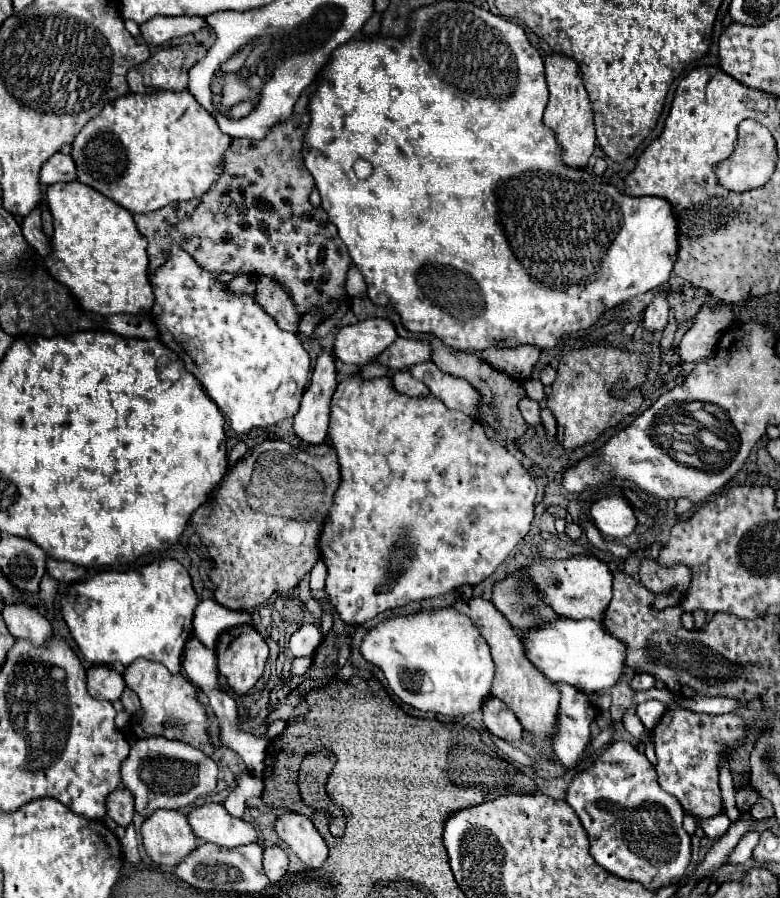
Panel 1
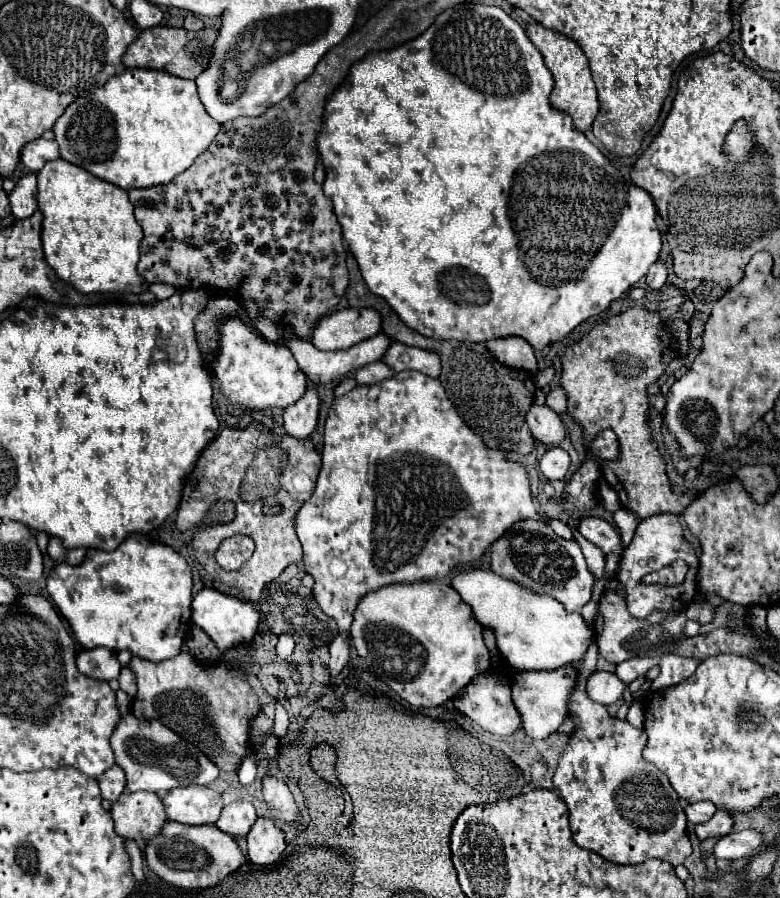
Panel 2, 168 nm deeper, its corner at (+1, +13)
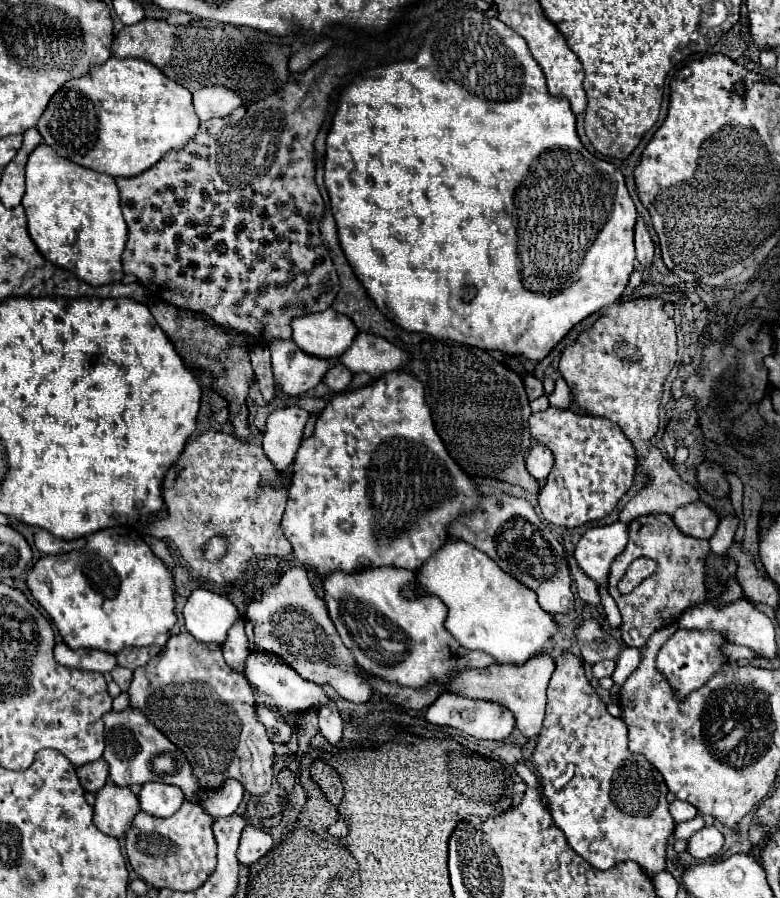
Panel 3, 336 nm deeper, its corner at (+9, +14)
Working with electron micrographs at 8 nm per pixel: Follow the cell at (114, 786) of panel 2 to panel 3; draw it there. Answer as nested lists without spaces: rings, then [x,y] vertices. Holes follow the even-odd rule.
[[[100,758],[94,764],[86,764],[82,768],[76,768],[76,774],[78,774],[84,790],[96,794],[108,782],[108,764],[106,764],[106,760]]]

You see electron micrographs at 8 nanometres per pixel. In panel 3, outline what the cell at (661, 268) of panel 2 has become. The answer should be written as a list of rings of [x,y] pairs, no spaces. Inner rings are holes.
[[[642,218],[636,224],[636,236],[634,238],[636,238],[636,258],[638,258],[638,262],[644,268],[650,268],[652,260],[654,260],[654,242],[652,242]]]

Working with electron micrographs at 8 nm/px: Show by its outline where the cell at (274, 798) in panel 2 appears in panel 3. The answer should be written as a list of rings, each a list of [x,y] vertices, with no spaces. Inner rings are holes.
[[[188,632],[172,636],[166,648],[154,656],[148,664],[134,670],[130,684],[130,708],[138,708],[146,718],[172,740],[188,758],[194,768],[194,776],[202,780],[202,788],[214,790],[228,778],[236,778],[252,796],[264,796],[272,788],[272,764],[274,746],[270,744],[266,726],[258,720],[254,710],[254,692],[244,676],[236,674],[224,660],[218,644],[202,644]]]

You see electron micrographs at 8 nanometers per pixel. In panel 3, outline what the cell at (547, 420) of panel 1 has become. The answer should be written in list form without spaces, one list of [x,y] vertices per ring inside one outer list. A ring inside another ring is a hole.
[[[558,378],[556,380],[556,386],[554,386],[554,390],[552,390],[552,394],[548,394],[548,402],[550,402],[550,406],[554,406],[554,408],[570,408],[570,404],[572,404],[572,394],[570,394],[570,388],[568,388],[568,384],[562,380],[562,378]]]

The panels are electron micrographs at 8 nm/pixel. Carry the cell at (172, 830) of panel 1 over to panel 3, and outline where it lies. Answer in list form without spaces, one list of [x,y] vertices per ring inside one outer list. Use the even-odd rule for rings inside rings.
[[[106,784],[96,794],[94,824],[108,836],[122,840],[138,812],[140,802],[130,788],[118,788],[116,784]]]

